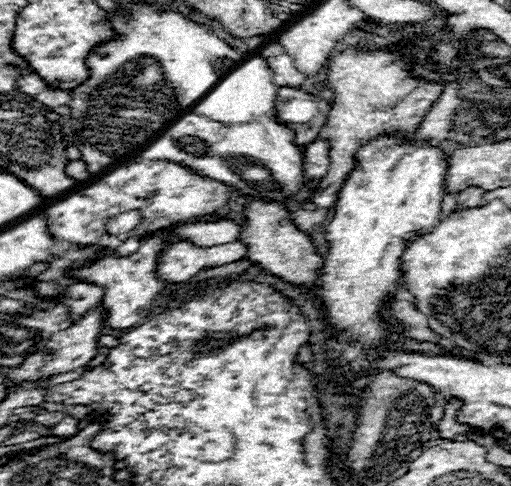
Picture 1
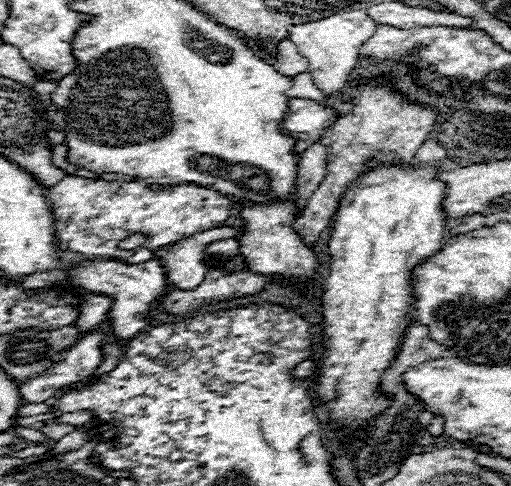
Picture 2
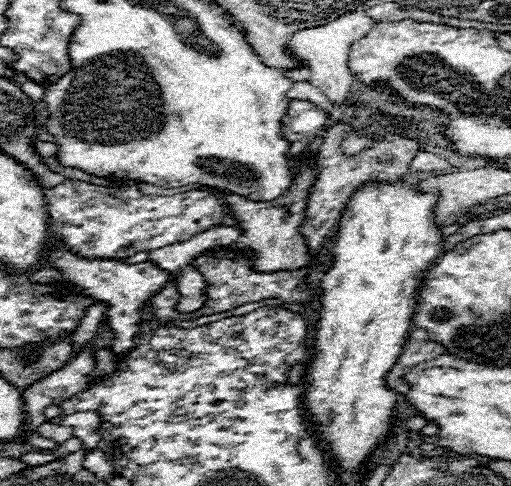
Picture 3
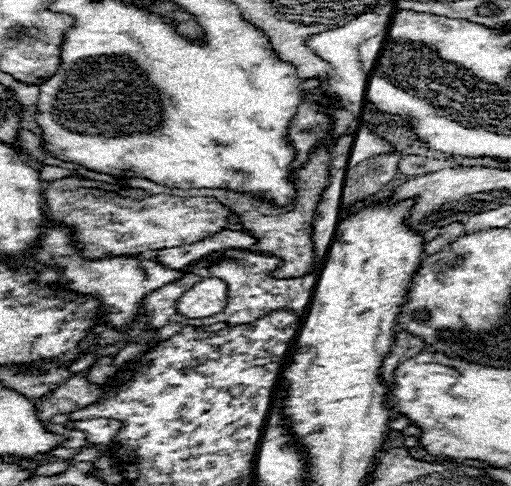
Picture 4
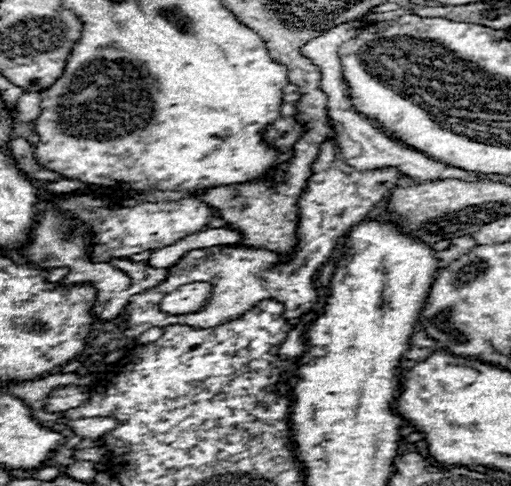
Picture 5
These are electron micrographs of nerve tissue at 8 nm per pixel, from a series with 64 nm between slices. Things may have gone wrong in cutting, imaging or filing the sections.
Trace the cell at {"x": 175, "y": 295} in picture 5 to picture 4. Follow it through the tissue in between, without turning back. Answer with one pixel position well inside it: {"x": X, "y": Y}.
{"x": 207, "y": 298}

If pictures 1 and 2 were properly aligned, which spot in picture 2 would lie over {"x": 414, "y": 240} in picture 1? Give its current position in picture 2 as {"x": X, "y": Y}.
{"x": 419, "y": 252}

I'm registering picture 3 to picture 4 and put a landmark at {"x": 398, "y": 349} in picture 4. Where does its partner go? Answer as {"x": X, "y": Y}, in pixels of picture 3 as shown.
{"x": 413, "y": 351}

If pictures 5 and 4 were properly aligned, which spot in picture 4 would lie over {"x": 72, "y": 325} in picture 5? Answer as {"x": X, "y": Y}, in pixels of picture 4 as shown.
{"x": 74, "y": 329}

